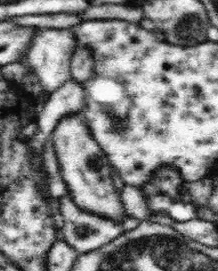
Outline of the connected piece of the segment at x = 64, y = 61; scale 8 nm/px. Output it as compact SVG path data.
M37 28L27 49L29 70L41 84L46 96L70 81L70 61L77 50L69 29Z

